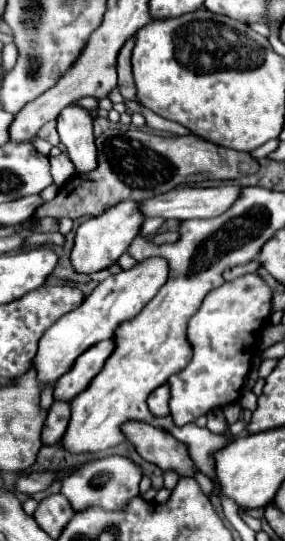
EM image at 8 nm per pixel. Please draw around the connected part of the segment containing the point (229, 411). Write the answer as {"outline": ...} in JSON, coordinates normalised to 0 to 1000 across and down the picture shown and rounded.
{"outline":[[[814,745],[779,752],[779,760],[800,784],[811,786],[842,774],[849,752],[839,745]]]}

